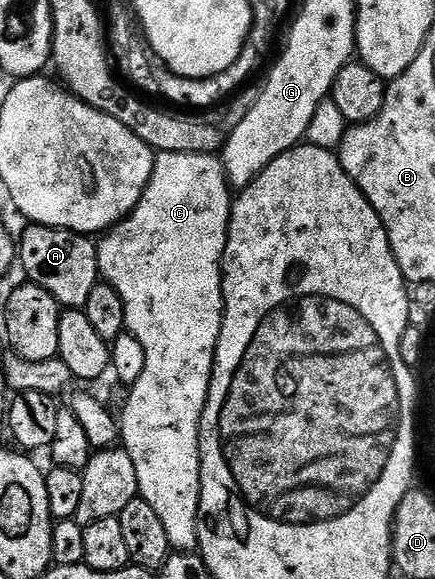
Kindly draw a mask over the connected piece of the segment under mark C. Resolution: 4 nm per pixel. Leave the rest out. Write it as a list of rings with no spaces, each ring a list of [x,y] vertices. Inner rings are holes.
[[[174,152],[156,153],[153,161],[153,173],[134,206],[133,211],[119,224],[114,224],[96,241],[97,271],[100,279],[119,294],[125,311],[125,327],[135,338],[139,338],[139,346],[143,346],[143,370],[139,378],[128,389],[129,397],[125,400],[125,409],[119,412],[119,444],[125,453],[135,462],[135,478],[140,499],[155,510],[156,516],[163,522],[163,530],[167,532],[170,549],[181,554],[189,554],[197,547],[197,511],[201,497],[201,451],[199,450],[199,426],[201,415],[207,402],[207,394],[211,386],[213,373],[213,355],[217,349],[219,330],[225,313],[225,299],[221,289],[221,255],[225,253],[225,242],[229,237],[229,213],[231,211],[231,189],[225,174],[225,166],[216,155],[210,154],[175,154]]]

